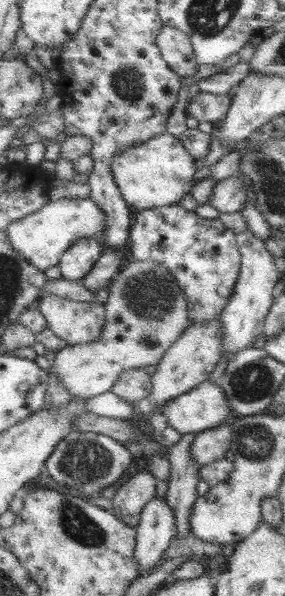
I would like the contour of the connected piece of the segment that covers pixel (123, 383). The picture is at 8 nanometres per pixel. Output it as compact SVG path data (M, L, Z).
M130 369L115 385L114 393L132 404L139 404L153 394L153 375L145 369Z

